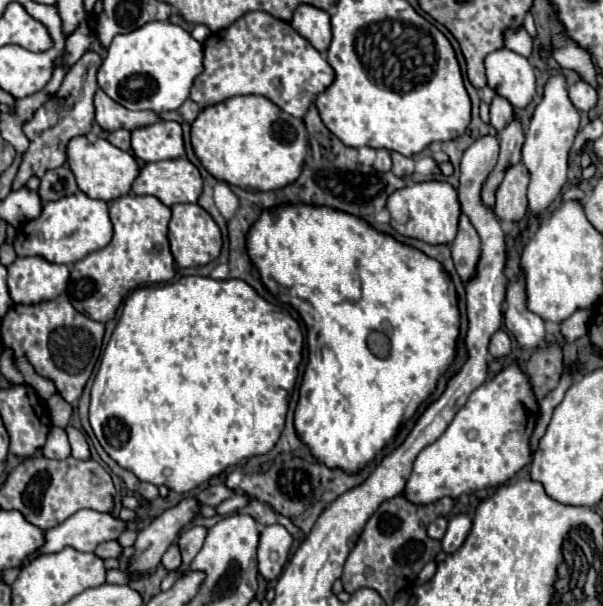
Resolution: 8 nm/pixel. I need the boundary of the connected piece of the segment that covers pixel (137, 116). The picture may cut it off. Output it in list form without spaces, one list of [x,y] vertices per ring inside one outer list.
[[[102,89],[96,91],[94,105],[96,105],[96,123],[106,131],[116,129],[134,131],[138,127],[146,127],[158,121],[158,115],[154,111],[130,111],[112,101]]]

